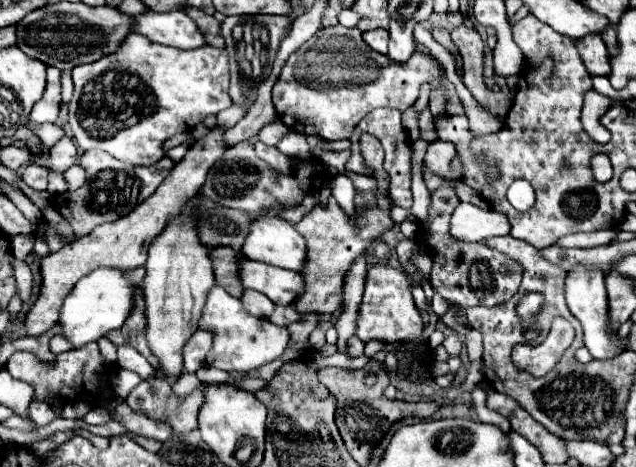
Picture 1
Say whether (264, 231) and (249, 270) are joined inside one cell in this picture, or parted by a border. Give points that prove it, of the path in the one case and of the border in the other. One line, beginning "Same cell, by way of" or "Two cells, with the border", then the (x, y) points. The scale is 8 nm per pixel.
Two cells, with the border (242, 255), (249, 257), (254, 261), (261, 261), (263, 264), (275, 265), (276, 267), (281, 267), (282, 269), (289, 269), (293, 272), (300, 272)

